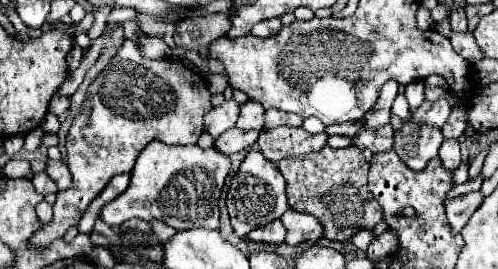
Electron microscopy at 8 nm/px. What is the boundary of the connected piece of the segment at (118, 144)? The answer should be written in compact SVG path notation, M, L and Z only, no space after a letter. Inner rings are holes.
M130 39L124 41L124 45L118 49L118 53L110 61L112 63L102 73L98 73L98 77L92 81L88 89L88 99L84 101L68 133L66 149L68 149L68 167L72 171L72 185L66 191L58 191L58 197L54 203L54 217L30 239L32 245L50 245L52 241L62 239L72 225L78 225L90 201L106 187L106 183L114 175L130 173L136 163L136 157L150 141L158 139L166 145L176 145L176 143L194 145L204 131L202 117L206 115L206 111L212 109L210 105L212 93L202 75L190 71L178 59L146 59L140 53L140 43ZM124 63L130 63L126 71L120 69Z

